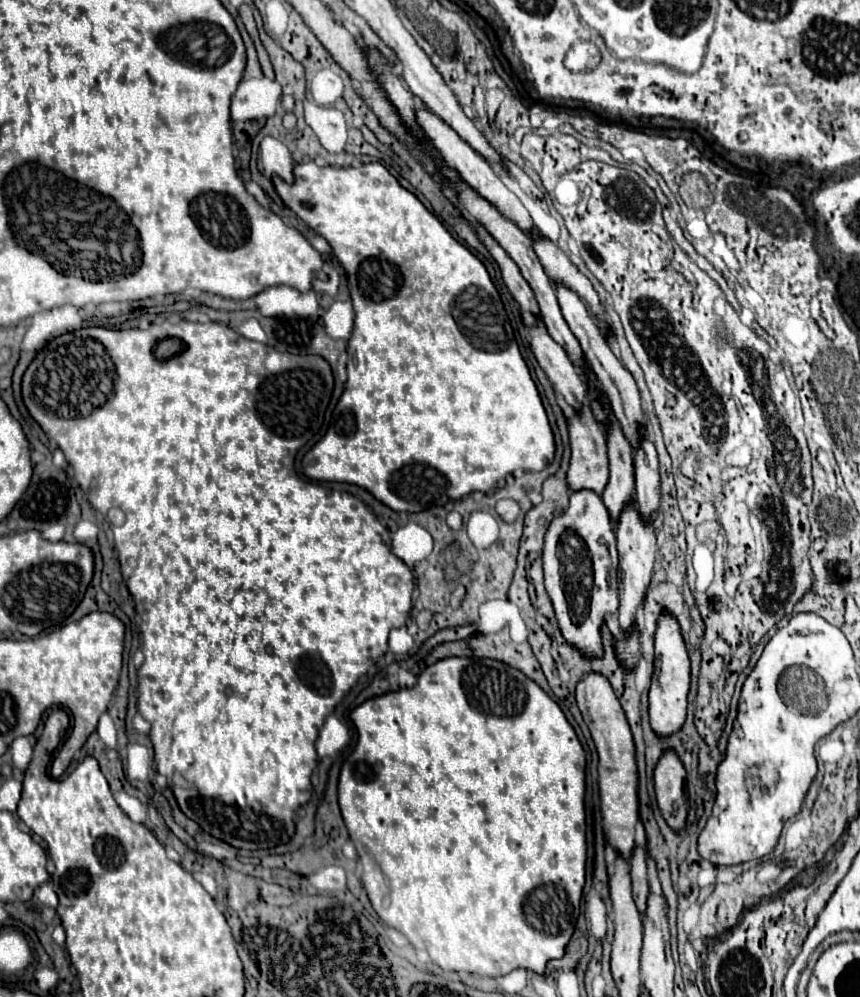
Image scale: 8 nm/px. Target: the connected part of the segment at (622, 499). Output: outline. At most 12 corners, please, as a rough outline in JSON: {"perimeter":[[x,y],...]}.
{"perimeter":[[618,421],[602,501],[612,525],[634,503],[634,457]]}

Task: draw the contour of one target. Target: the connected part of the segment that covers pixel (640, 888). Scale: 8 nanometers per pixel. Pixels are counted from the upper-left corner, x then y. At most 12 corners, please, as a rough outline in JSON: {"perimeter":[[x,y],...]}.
{"perimeter":[[636,847],[630,859],[632,893],[644,917],[648,901],[646,851]]}

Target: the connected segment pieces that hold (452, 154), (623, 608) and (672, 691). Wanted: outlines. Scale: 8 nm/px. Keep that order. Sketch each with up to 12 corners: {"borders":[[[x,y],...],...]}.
{"borders":[[[418,111],[426,135],[490,203],[526,233],[532,223],[520,199],[452,127]],[[638,507],[616,531],[620,629],[628,635],[644,607],[656,539]],[[662,613],[650,687],[650,725],[670,737],[686,721],[688,651]]]}

